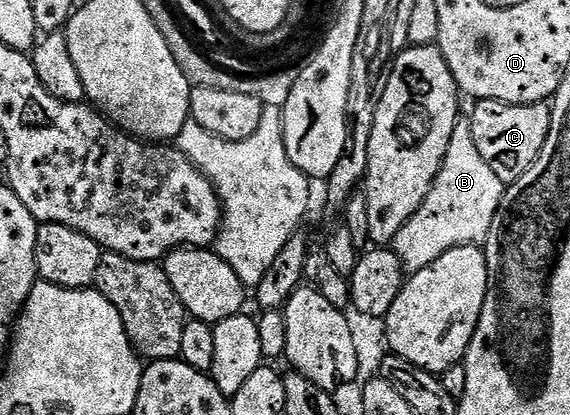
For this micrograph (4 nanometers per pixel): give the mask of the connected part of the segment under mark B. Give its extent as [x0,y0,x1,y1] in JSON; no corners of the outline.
[390,119,506,273]

